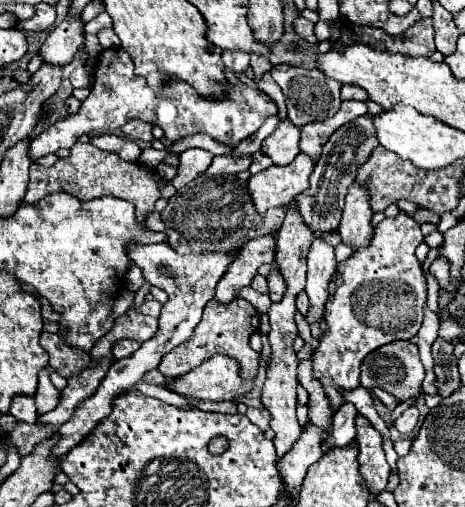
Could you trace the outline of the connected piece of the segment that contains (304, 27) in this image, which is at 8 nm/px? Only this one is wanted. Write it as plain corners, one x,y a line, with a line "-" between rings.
298,17
298,19
294,21
294,29
296,29
296,33
298,33
300,37
310,37
310,35
314,35
314,23
308,21
308,19
304,19
304,17

